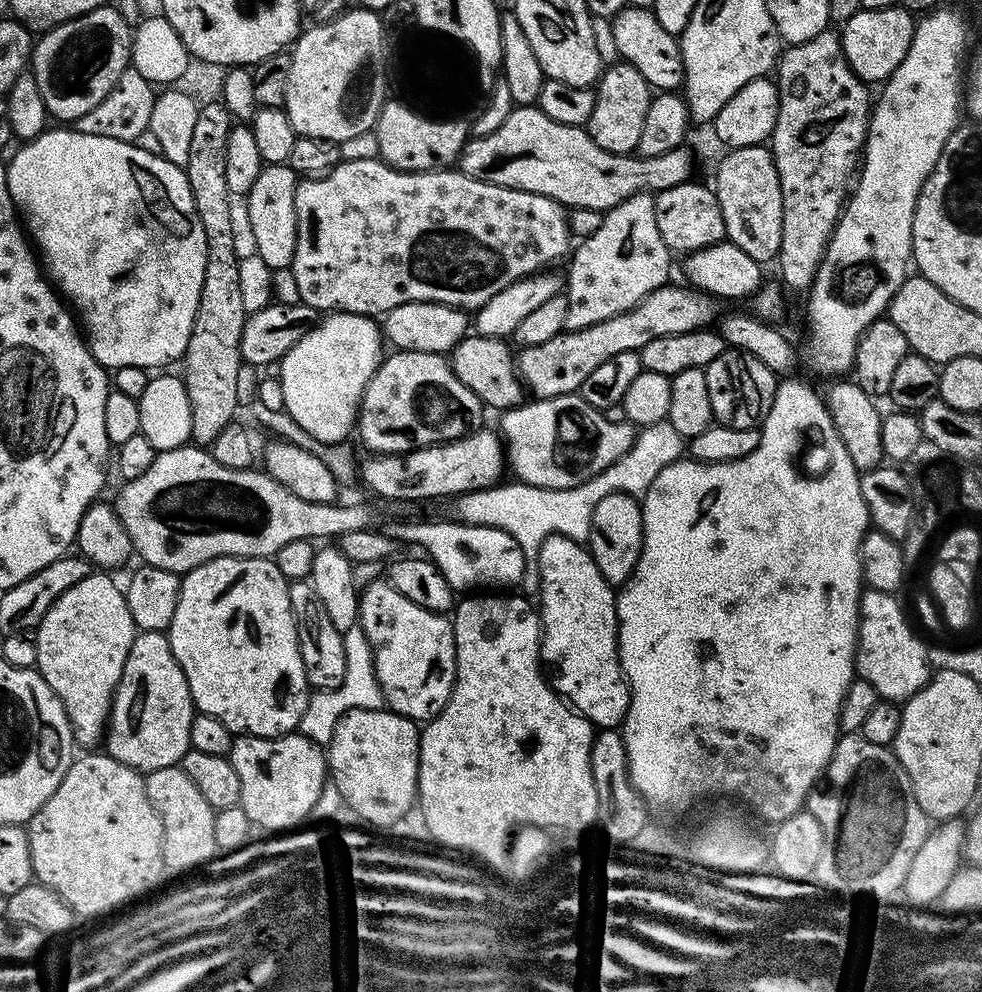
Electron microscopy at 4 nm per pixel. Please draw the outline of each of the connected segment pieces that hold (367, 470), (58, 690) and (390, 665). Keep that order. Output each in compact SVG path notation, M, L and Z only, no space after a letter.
M477 427L459 440L447 440L444 444L432 444L429 448L413 448L410 452L368 454L358 464L358 480L376 496L384 500L436 500L439 496L456 496L477 492L480 488L493 487L506 472L506 449L504 441L495 431Z
M96 570L82 578L82 582L74 582L46 610L42 622L34 629L38 646L35 669L62 702L72 727L72 739L84 750L95 749L92 747L105 739L112 695L138 635L123 587L108 576L111 575Z
M380 578L363 585L358 627L366 634L366 642L370 642L376 677L384 690L384 704L407 720L433 720L444 709L446 702L450 702L456 681L456 639L452 633L452 620L447 615L431 612L410 602L406 594L398 594L398 590L394 590L387 579Z

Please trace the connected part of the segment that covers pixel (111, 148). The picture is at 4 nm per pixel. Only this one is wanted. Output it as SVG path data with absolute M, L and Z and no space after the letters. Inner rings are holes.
M56 126L53 132L45 130L34 139L21 143L19 147L13 154L12 161L7 161L6 164L12 203L16 205L26 225L27 235L34 241L46 265L47 275L74 309L86 333L86 343L93 358L105 370L115 370L122 366L156 370L159 364L168 364L171 360L179 361L186 350L186 342L190 342L190 330L194 326L194 314L198 310L198 294L202 294L202 278L206 274L206 234L202 234L202 222L198 222L194 194L190 190L188 175L184 173L183 167L155 151L139 148L134 143L99 137L98 134L80 133L72 126Z

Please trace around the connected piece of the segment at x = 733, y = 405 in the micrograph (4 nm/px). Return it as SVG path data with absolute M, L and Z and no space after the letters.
M729 347L704 369L706 386L710 390L713 421L734 430L750 430L763 425L774 402L778 376L748 352Z

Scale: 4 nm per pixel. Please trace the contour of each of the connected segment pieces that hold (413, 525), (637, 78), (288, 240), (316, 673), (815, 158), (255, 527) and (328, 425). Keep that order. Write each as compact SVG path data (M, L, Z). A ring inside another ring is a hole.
M392 520L383 522L379 525L379 532L386 538L390 538L397 544L403 542L406 544L418 544L425 552L423 552L433 564L438 566L439 572L446 582L449 582L454 592L460 590L478 590L480 586L510 586L512 584L519 585L525 574L525 555L522 552L522 546L515 541L514 536L507 534L506 531L496 525L482 525L475 522L454 522L452 520L428 520L426 522L418 522L416 520Z
M617 62L603 69L594 91L597 95L596 105L586 125L590 138L594 138L602 150L629 155L628 144L638 149L638 138L642 138L642 126L646 123L646 110L650 110L653 89L648 87L646 78L642 78L634 66Z
M289 163L267 164L260 169L254 186L250 186L246 197L248 203L248 228L252 231L252 240L256 243L255 255L266 262L273 270L287 268L294 258L296 245L296 211L294 194L298 183L298 173Z
M293 580L289 583L290 606L294 614L294 622L298 630L298 646L302 654L302 662L306 670L306 678L313 689L329 692L342 686L342 678L346 678L346 650L344 649L344 633L339 632L330 622L326 610L314 594L314 586L308 580Z
M832 30L820 32L814 38L810 38L801 44L794 44L783 49L782 55L778 61L778 73L780 72L780 80L778 79L778 87L780 90L780 105L778 106L778 122L774 126L770 137L770 147L772 149L772 157L774 158L774 166L778 170L778 182L782 190L782 242L780 243L780 276L785 289L803 293L812 286L812 280L816 277L818 266L822 262L824 252L828 248L828 239L832 237L832 231L835 230L836 224L840 221L840 214L844 210L846 197L850 192L850 185L854 180L854 173L858 168L857 153L864 147L864 141L868 135L868 122L870 119L870 100L868 104L868 88L869 85L858 79L854 74L854 70L850 70L850 66L844 57L844 51L840 45L840 37Z
M189 442L181 448L174 450L166 450L165 452L157 452L154 462L150 466L150 470L146 470L146 474L142 474L142 478L134 478L127 481L123 485L124 489L117 494L114 499L114 507L118 518L122 522L122 526L126 526L126 534L130 534L132 546L137 557L141 556L144 564L149 564L155 568L162 570L170 570L177 574L183 574L194 570L198 566L202 566L206 562L210 562L214 558L222 558L223 556L266 556L275 557L278 550L282 550L282 546L288 545L290 542L298 542L299 540L310 540L320 542L323 536L333 536L339 538L345 536L347 532L354 530L362 530L363 528L372 528L377 523L376 512L372 508L367 508L364 504L348 504L345 508L339 508L339 503L319 504L318 502L306 502L306 498L298 498L298 494L294 494L290 490L286 490L286 486L282 486L273 476L269 476L267 471L259 470L256 472L252 468L246 470L230 470L226 466L221 466L218 462L214 462L211 451L207 447L197 446L195 443Z
M349 312L325 315L279 361L280 392L284 395L282 408L291 414L298 426L322 443L336 444L349 439L348 431L355 429L360 415L360 400L364 397L370 378L380 367L382 359L382 328L371 316Z

